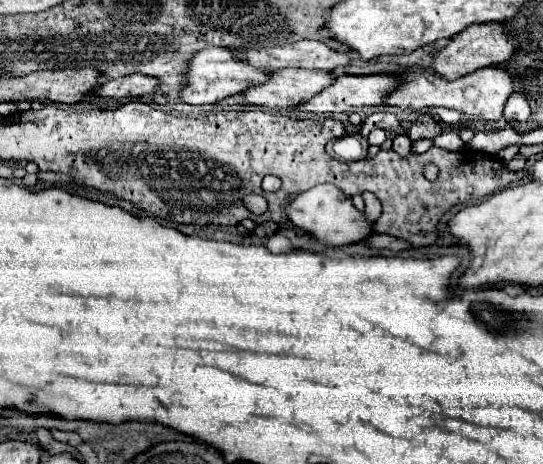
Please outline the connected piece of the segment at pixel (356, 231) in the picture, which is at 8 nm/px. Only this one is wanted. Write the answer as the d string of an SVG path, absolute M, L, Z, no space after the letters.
M318 184L306 192L296 194L292 200L286 200L284 214L296 228L308 232L310 236L314 236L318 242L326 246L356 244L364 240L368 234L372 234L372 224L366 220L366 216L358 212L352 206L352 200L332 184Z

